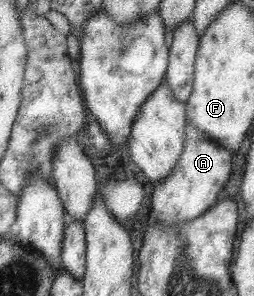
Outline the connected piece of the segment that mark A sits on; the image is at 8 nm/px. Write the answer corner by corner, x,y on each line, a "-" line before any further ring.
188,119
185,127
184,149
169,176
153,183
152,209
158,213
157,222
178,227
204,213
224,193
224,185
232,171
232,156
228,148
216,143

